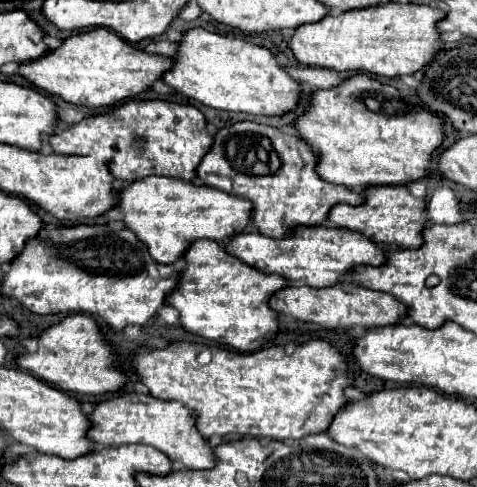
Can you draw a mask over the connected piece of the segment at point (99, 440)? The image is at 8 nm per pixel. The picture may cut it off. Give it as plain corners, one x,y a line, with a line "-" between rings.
122,392
110,400
98,402
88,416
88,440
96,446
120,446
120,444
148,444
164,452
170,462
186,468
204,470
214,466
212,448
198,434
194,426
194,414
176,400
160,400
150,394

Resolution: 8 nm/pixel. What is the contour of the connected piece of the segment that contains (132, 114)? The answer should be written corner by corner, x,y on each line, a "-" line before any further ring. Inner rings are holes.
128,100
104,114
84,118
66,130
50,136
50,148
58,154
94,154
114,148
110,172
116,184
128,184
146,176
174,176
192,180
196,166
210,148
212,136
206,132
204,114
190,104
170,100

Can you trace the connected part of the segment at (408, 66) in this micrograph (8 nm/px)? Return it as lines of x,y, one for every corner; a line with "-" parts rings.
386,2
378,6
368,6
362,10
346,10
340,14
326,14
320,22
314,24
302,24
294,28
294,34
288,40
288,46
294,54
294,58
300,64
306,66
318,66
318,68
330,68
336,72
352,70
352,72
366,72
374,76
404,76
414,74
424,64
434,60
434,52
442,48
438,40
436,22
444,18
442,8
426,6
426,4
398,4
398,2

